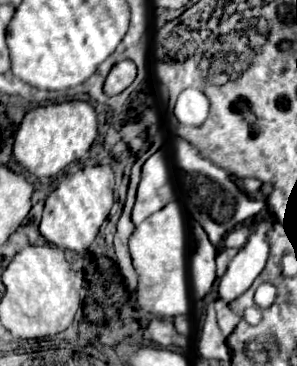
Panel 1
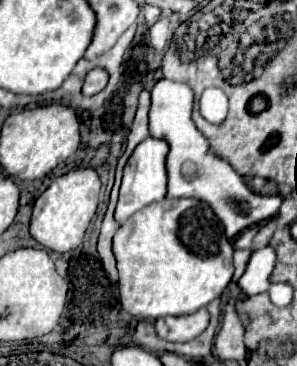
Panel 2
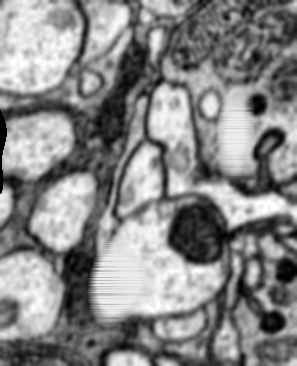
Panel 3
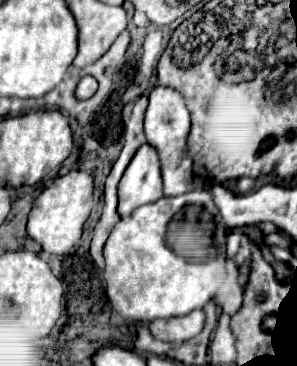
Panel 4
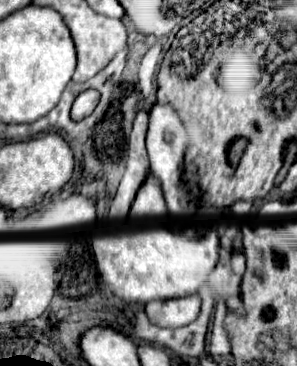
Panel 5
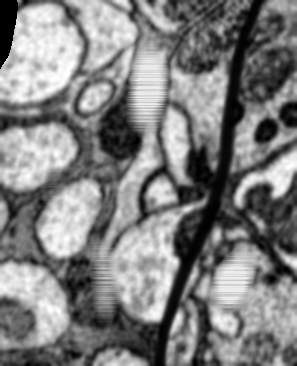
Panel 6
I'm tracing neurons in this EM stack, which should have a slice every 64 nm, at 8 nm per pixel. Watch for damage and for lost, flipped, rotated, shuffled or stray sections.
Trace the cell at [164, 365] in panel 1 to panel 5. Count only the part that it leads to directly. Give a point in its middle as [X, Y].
[113, 357]

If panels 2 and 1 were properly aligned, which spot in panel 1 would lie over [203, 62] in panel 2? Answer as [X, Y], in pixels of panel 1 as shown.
[184, 64]

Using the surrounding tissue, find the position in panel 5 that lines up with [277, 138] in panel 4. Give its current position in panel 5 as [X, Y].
[280, 154]

